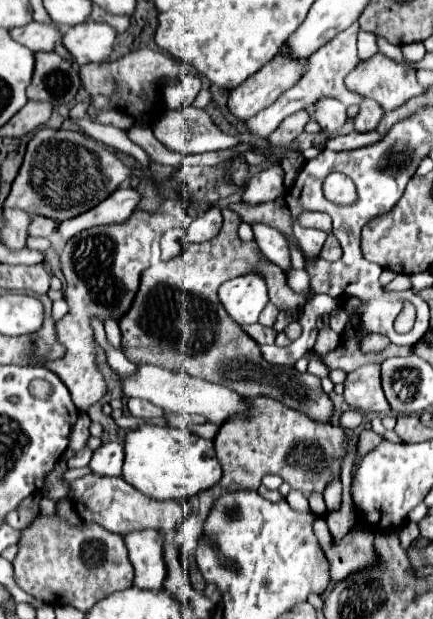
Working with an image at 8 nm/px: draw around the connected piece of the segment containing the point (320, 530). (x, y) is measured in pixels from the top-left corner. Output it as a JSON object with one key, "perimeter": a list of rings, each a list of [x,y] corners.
{"perimeter":[[[316,519],[314,535],[324,547],[330,579],[334,581],[342,581],[342,577],[348,577],[354,569],[364,569],[376,561],[374,535],[370,531],[350,531],[340,543],[334,543],[326,521]]]}

